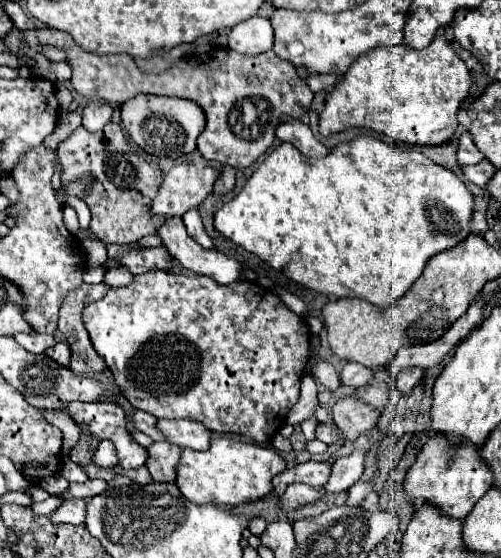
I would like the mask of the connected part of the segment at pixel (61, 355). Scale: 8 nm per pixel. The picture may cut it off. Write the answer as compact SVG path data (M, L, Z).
M57 343L55 347L47 349L47 351L45 351L45 355L47 355L47 357L51 357L53 361L57 361L57 363L59 363L59 365L63 365L63 367L69 367L71 353L69 353L69 345L67 345L67 343Z

